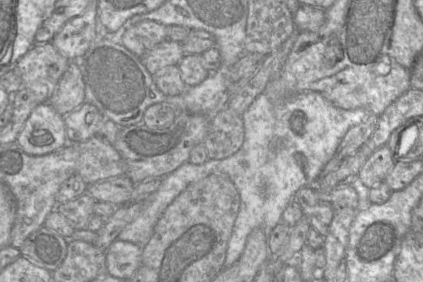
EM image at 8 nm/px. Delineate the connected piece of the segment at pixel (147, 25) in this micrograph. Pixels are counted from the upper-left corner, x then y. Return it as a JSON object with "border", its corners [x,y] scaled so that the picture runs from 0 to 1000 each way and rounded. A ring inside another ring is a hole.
{"border":[[[357,71],[307,92],[284,128],[286,152],[324,202],[338,199],[395,138],[392,96]]]}

